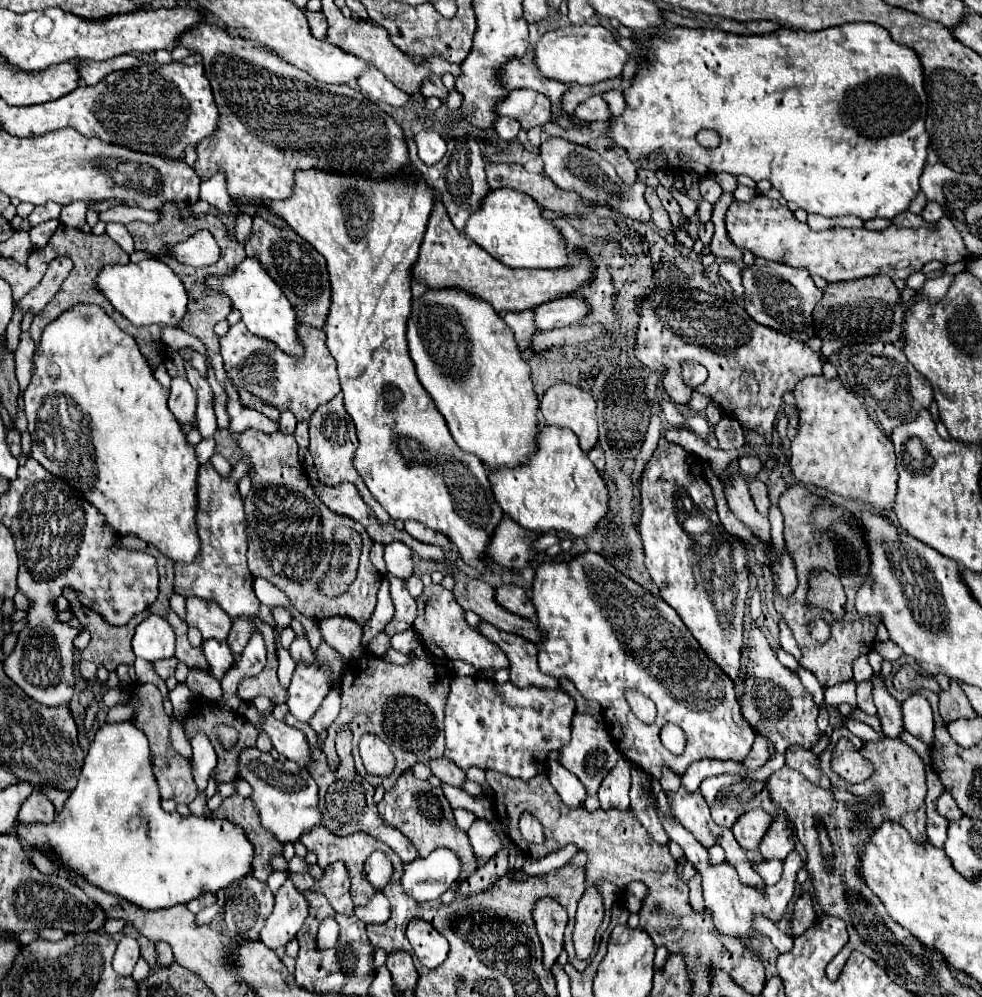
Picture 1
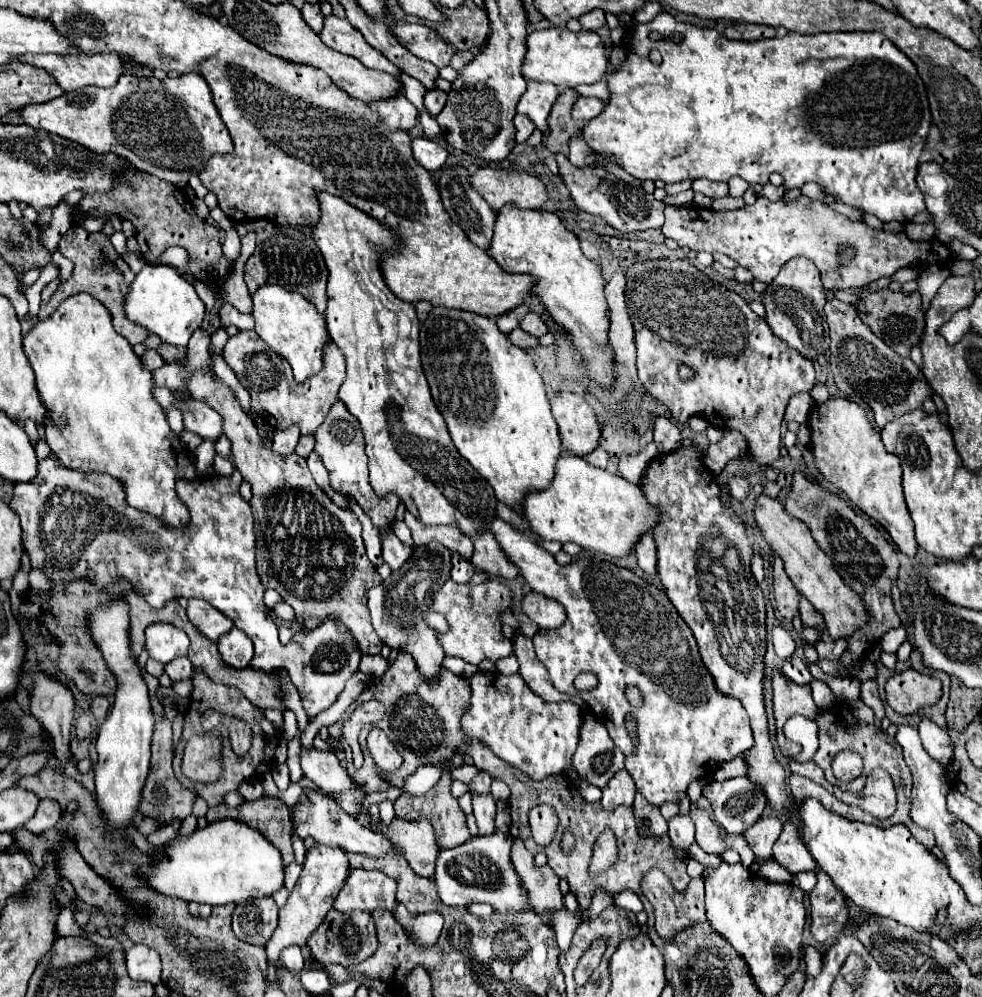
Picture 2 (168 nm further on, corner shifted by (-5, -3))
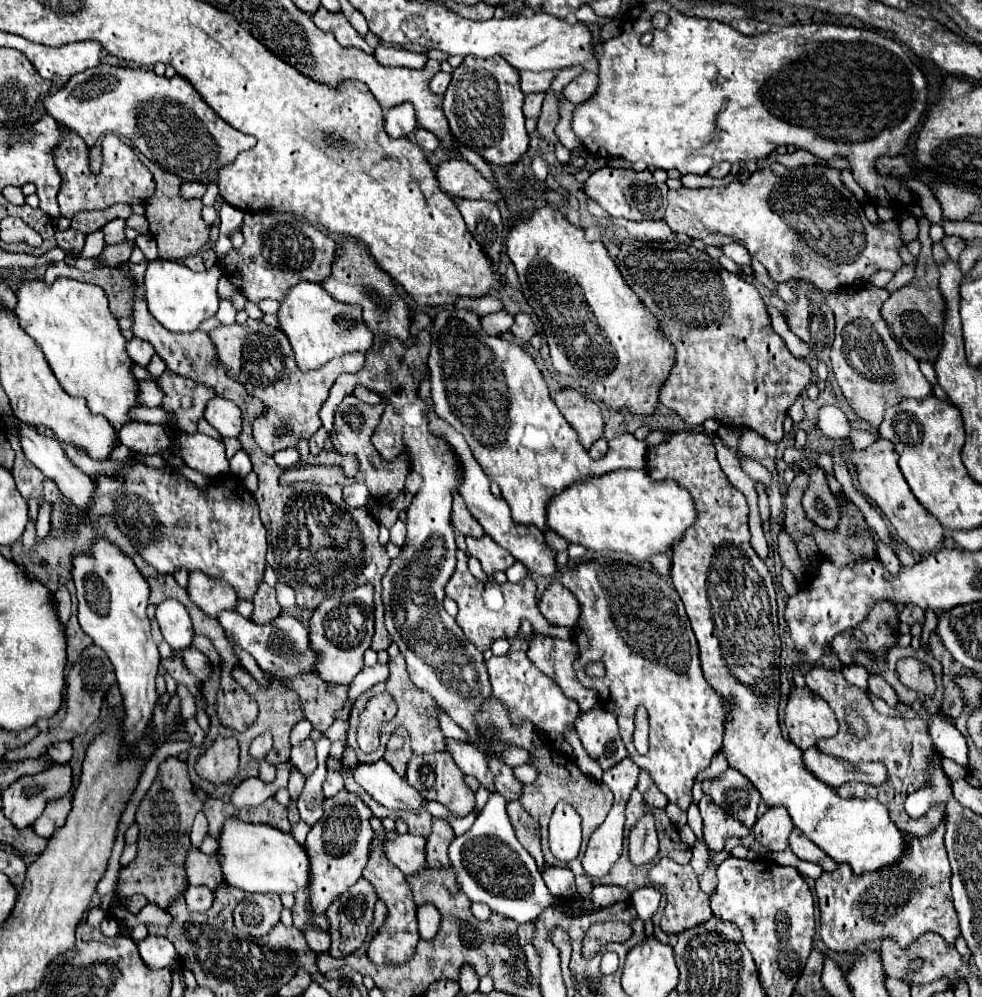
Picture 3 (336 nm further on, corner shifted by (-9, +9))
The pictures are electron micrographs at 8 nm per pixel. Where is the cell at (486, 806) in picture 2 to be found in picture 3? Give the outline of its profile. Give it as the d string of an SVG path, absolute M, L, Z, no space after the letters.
M446 737L446 751L452 755L456 765L464 771L464 775L474 775L482 787L488 787L492 793L496 793L494 781L492 781L492 775L488 769L488 761L478 747L474 747L468 741L458 741L458 739Z

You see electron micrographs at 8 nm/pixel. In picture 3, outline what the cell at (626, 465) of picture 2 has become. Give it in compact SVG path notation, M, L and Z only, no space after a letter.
M440 309L432 321L432 351L428 357L432 399L436 403L436 413L442 415L458 433L462 433L470 445L474 459L480 463L490 481L496 481L502 499L512 511L512 519L520 525L536 525L542 533L546 525L546 507L564 489L576 481L606 475L618 469L644 469L648 445L634 439L632 433L622 433L610 441L610 449L602 459L590 459L588 451L578 443L576 431L566 423L556 403L552 401L548 387L542 379L540 369L534 359L516 343L504 341L500 337L490 337L480 327L480 315L466 309Z

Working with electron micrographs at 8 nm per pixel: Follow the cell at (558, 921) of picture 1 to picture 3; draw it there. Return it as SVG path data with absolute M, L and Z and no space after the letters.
M510 801L506 809L508 809L508 817L510 817L510 823L512 823L514 831L516 831L518 841L536 859L538 869L542 871L544 857L542 857L542 851L540 851L540 827L538 827L538 821L526 813L526 809L520 805L520 801Z

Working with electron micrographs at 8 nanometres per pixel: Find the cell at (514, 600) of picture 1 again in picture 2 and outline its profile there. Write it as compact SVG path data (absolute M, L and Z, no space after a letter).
M534 591L522 597L522 611L542 629L556 629L566 621L566 611L560 603L554 603L554 599L548 599Z

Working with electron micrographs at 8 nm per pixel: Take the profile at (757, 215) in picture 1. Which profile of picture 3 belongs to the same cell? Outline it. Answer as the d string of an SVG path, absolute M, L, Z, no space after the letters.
M766 159L760 163L762 169L754 171L746 181L734 179L724 187L702 187L702 189L669 190L664 221L674 233L684 233L692 239L700 239L706 245L728 245L734 241L742 243L752 259L758 259L768 275L776 281L790 279L810 279L824 293L836 291L840 287L850 287L854 283L866 283L870 275L880 269L898 271L902 261L898 249L904 245L900 239L898 221L872 225L860 201L854 193L842 183L840 169L828 165L800 165L786 167L778 161Z

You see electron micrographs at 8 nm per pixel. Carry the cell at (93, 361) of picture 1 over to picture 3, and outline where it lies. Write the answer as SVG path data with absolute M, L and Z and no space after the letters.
M22 279L16 283L16 309L14 315L18 317L20 327L36 341L36 345L42 349L50 369L54 371L60 387L72 395L72 397L84 397L88 403L88 409L94 415L104 415L116 431L120 431L122 423L132 421L128 417L130 407L140 405L136 399L138 393L138 381L130 373L130 357L126 353L126 339L120 333L116 317L108 309L106 293L98 285L88 285L74 279L56 279L52 285L44 283L42 279Z

